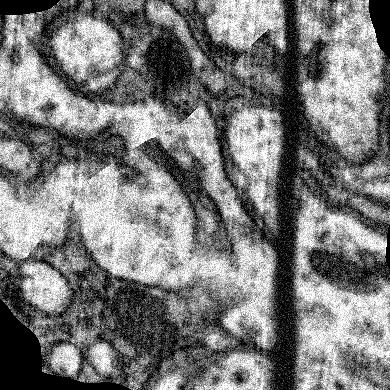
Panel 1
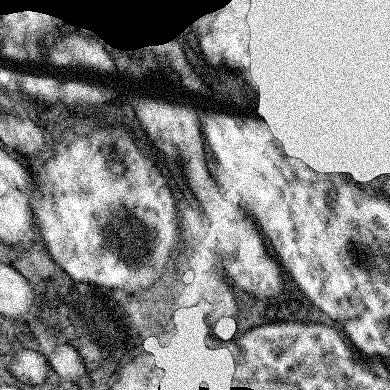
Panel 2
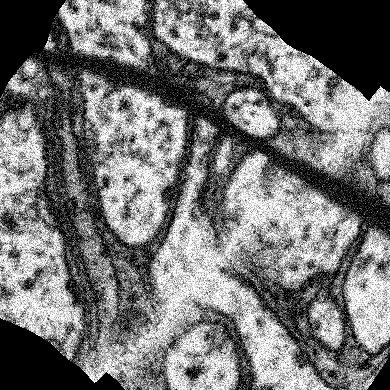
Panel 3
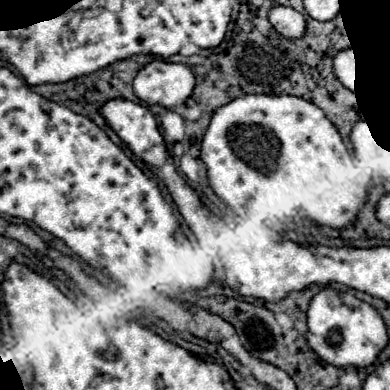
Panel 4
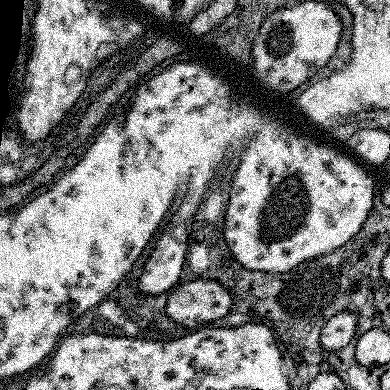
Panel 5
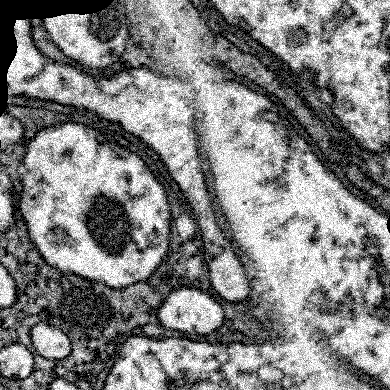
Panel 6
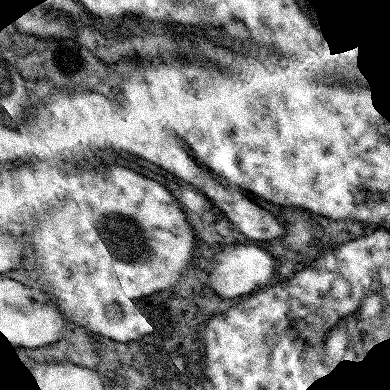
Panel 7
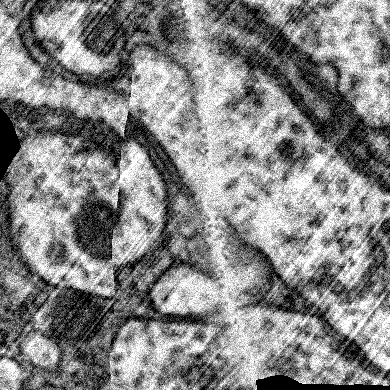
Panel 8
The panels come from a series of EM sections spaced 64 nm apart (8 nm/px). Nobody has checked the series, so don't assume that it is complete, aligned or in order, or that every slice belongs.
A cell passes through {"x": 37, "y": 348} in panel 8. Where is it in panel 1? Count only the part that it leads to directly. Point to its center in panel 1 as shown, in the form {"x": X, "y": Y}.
{"x": 107, "y": 362}

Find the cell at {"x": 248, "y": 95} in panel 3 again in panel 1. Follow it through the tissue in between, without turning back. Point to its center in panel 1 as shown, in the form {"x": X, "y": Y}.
{"x": 261, "y": 324}

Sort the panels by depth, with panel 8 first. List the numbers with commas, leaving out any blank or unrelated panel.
8, 7, 6, 5, 4, 3, 2, 1

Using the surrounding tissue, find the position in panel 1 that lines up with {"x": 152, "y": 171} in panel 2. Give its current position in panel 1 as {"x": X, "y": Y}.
{"x": 166, "y": 176}

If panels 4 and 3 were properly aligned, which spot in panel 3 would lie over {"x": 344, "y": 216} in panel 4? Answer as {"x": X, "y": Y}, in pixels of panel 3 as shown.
{"x": 289, "y": 288}

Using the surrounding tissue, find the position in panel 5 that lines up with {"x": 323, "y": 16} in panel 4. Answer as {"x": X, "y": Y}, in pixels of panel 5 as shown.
{"x": 367, "y": 337}

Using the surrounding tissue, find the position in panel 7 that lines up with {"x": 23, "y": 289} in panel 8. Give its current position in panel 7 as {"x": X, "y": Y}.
{"x": 106, "y": 360}

